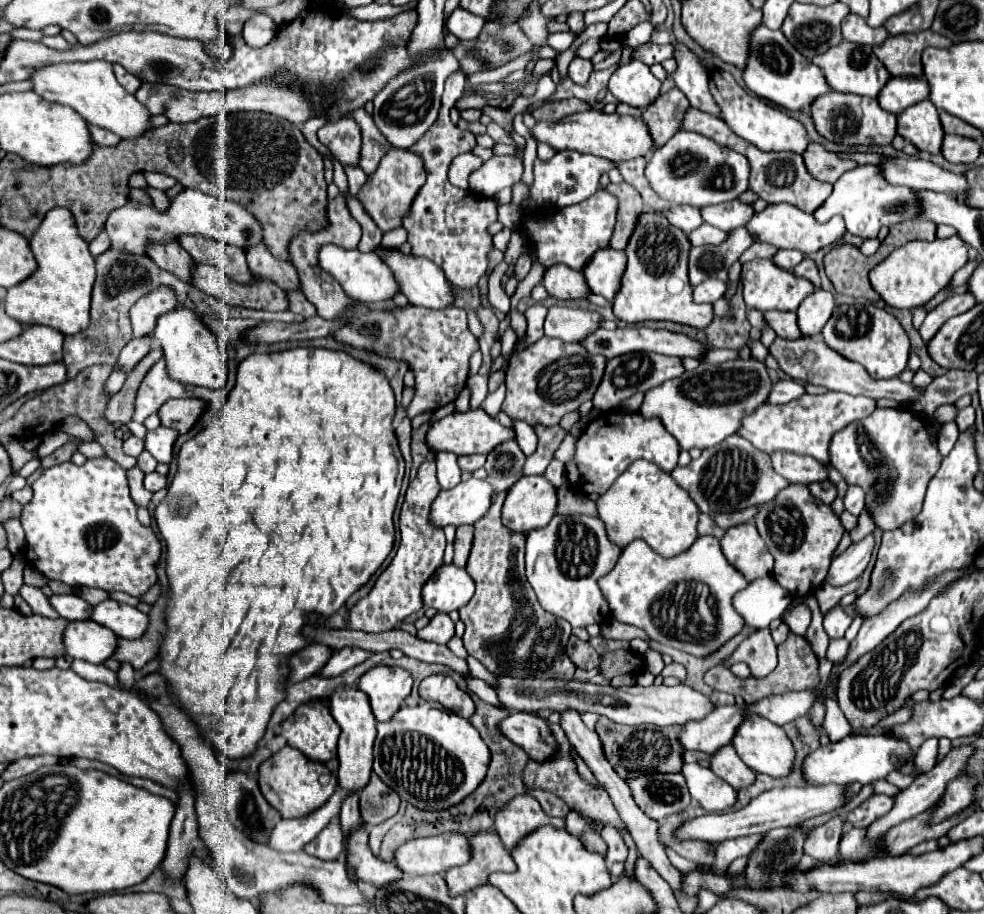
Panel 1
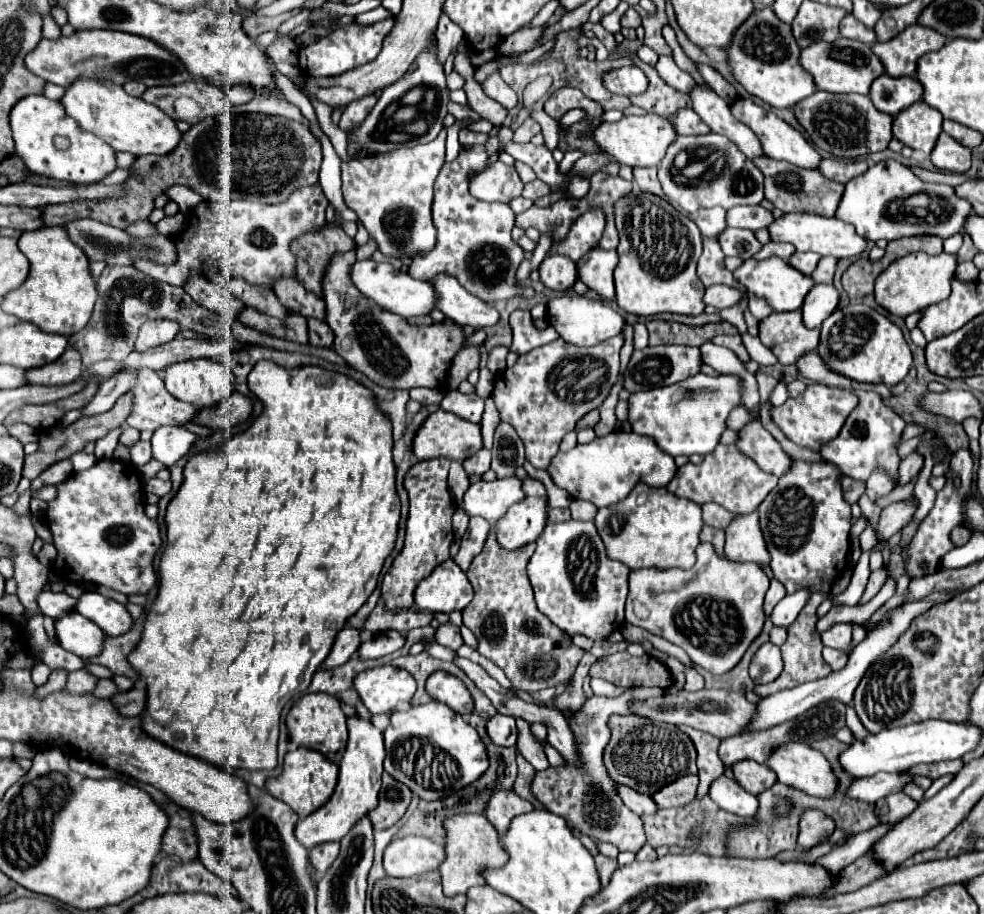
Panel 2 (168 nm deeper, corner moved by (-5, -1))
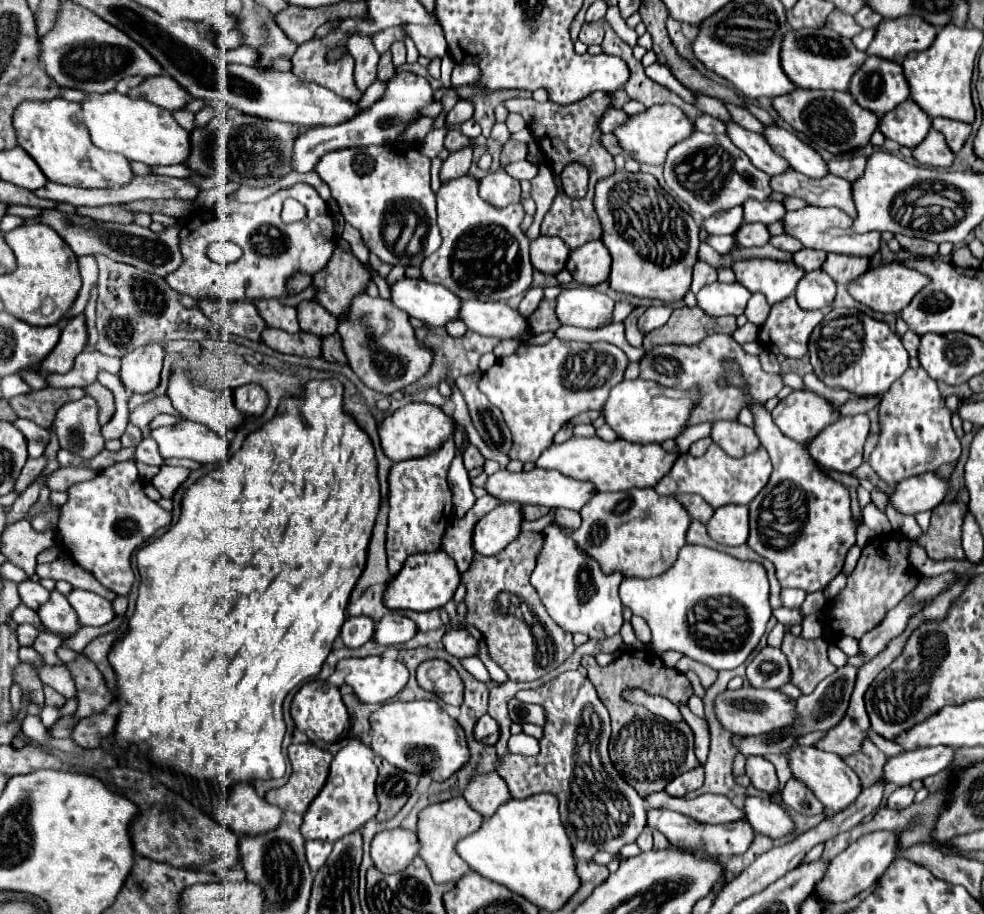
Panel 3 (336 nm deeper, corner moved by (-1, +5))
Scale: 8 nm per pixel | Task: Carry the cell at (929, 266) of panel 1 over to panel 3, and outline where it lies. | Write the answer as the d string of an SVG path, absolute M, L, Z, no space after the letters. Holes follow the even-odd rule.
M891 262L891 264L885 264L885 266L877 266L869 272L865 272L863 276L859 276L857 280L849 282L849 296L855 298L859 304L875 310L875 312L883 312L883 314L889 314L889 312L895 312L899 314L905 304L909 304L909 300L913 300L913 296L929 282L927 276L921 276L917 270L911 270L911 268L905 268L903 264L899 262Z

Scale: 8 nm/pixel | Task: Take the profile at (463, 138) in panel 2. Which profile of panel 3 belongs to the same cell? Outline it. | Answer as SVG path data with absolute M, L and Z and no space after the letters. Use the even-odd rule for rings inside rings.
M463 148L461 152L451 154L451 156L443 162L443 166L441 166L441 170L439 170L441 184L445 184L445 182L449 182L449 180L455 180L455 178L461 178L461 176L465 176L465 174L469 172L471 152L473 152L471 148Z

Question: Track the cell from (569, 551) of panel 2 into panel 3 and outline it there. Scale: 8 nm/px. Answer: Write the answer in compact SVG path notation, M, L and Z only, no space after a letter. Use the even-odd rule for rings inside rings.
M559 524L545 526L545 544L541 556L537 558L537 568L531 574L531 584L539 592L549 616L567 632L587 634L589 638L605 640L621 630L623 624L623 604L619 600L621 574L605 576L595 560L589 560L585 552L573 548L573 542L567 538L569 528Z

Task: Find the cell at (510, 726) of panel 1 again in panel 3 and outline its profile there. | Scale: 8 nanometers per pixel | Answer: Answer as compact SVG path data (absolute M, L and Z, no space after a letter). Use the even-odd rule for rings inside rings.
M481 716L473 728L473 736L487 746L495 746L499 740L499 726L491 716Z

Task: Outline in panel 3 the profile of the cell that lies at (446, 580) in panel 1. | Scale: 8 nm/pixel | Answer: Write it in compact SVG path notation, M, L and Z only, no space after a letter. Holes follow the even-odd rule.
M443 550L411 554L405 560L405 566L399 570L399 574L387 582L383 602L391 610L403 608L403 610L425 612L425 610L443 608L445 602L455 594L459 582L461 582L461 576L457 572L457 566L453 564L453 560Z

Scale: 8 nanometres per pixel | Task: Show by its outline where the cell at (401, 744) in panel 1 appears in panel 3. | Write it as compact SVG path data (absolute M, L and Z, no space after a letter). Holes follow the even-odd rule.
M433 700L387 702L371 714L369 722L371 722L371 736L373 736L373 742L371 742L373 752L377 756L383 756L385 760L389 760L393 766L405 768L405 772L431 774L437 782L441 782L441 780L447 780L451 774L455 774L469 758L469 750L467 750L467 742L465 742L465 736L461 732L461 726L457 722L451 724L451 718L447 716L447 712L441 710L441 706Z

